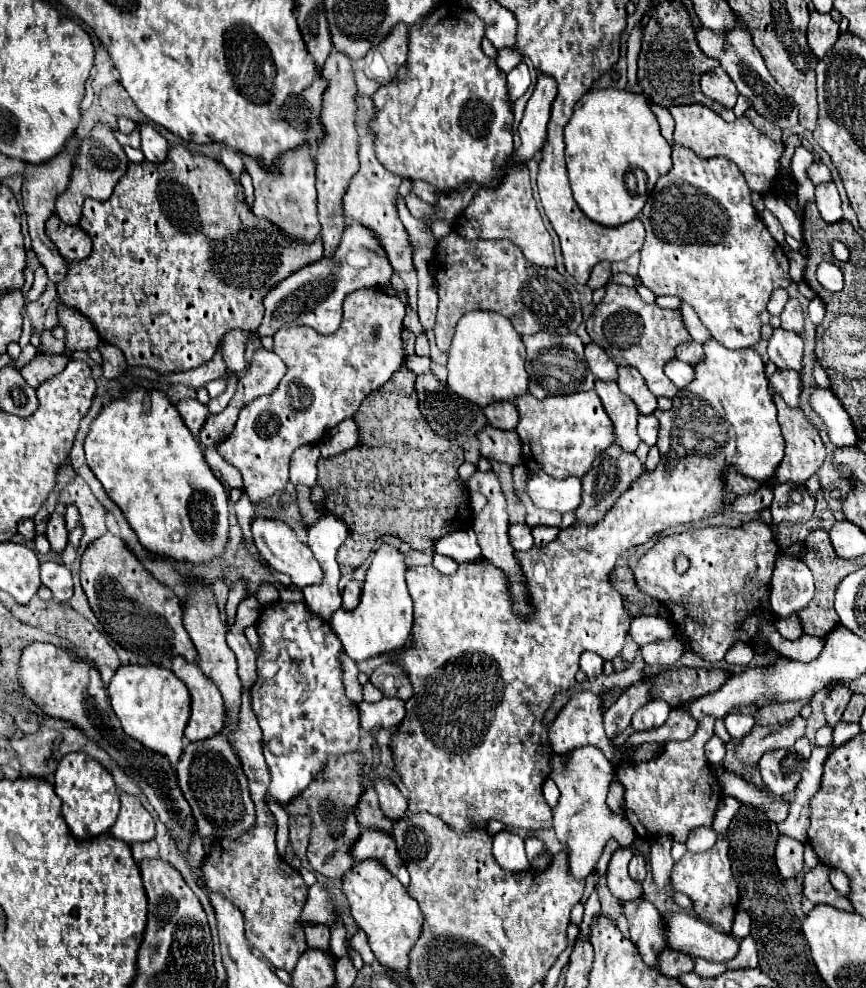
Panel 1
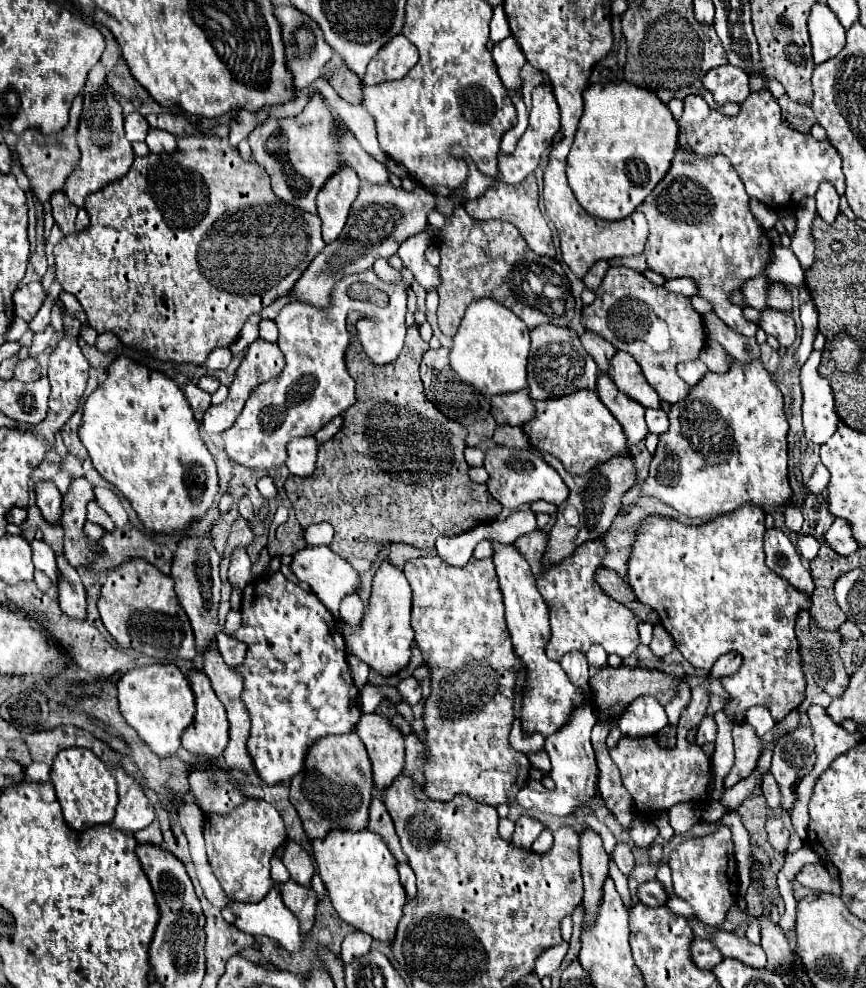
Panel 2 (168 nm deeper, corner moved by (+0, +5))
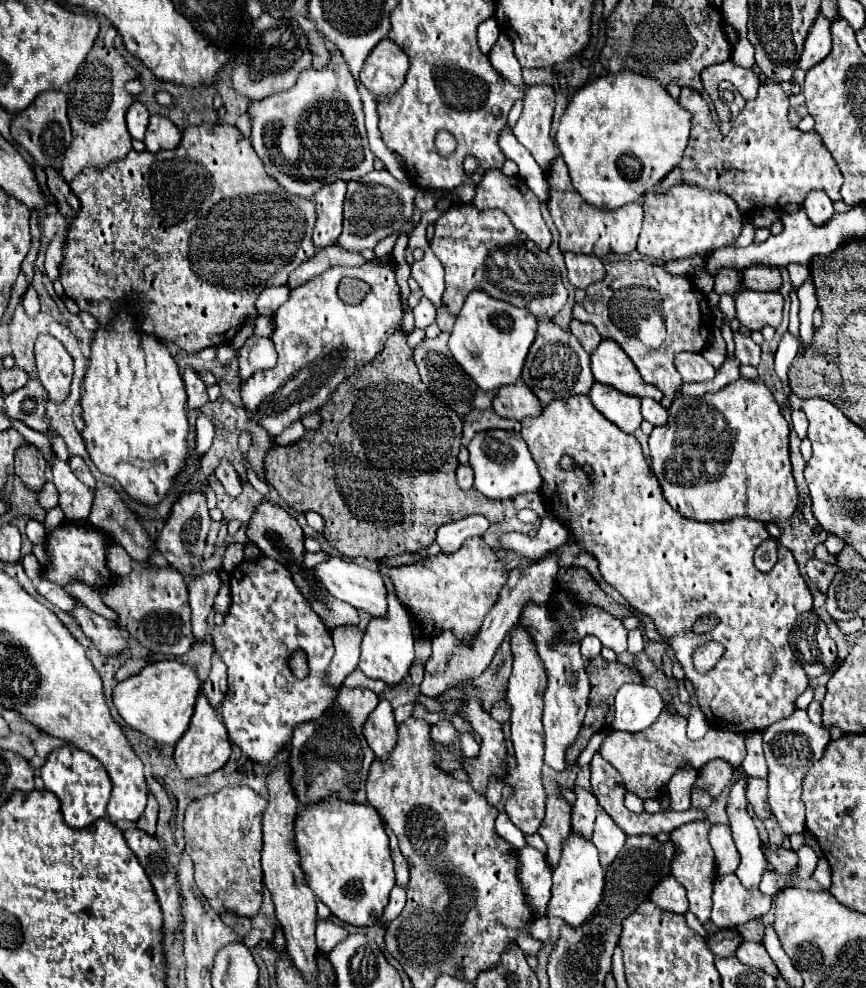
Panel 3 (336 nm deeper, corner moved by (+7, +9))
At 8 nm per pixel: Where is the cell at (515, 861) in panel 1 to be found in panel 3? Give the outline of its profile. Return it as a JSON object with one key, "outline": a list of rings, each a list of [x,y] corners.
{"outline":[[[501,811],[499,817],[497,817],[497,833],[499,833],[509,845],[513,845],[513,849],[521,849],[521,847],[525,845],[523,833],[509,821],[509,817],[507,817],[505,811]]]}

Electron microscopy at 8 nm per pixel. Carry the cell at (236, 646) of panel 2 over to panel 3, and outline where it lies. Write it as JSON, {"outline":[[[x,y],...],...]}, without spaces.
{"outline":[[[217,657],[213,659],[211,675],[203,683],[203,695],[213,705],[213,709],[217,709],[221,705],[221,701],[225,699],[225,695],[227,695],[227,673],[225,673],[225,665],[221,661],[217,661]]]}

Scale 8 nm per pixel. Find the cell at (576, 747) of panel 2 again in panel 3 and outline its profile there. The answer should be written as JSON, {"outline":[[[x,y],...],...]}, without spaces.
{"outline":[[[533,601],[523,605],[519,625],[525,627],[531,635],[531,641],[543,661],[547,673],[547,689],[543,693],[543,727],[545,727],[545,763],[555,769],[567,769],[565,751],[577,739],[581,729],[585,711],[587,711],[587,695],[589,695],[589,677],[585,673],[585,661],[579,653],[579,643],[561,641],[561,627],[549,613],[547,605],[537,605]]]}

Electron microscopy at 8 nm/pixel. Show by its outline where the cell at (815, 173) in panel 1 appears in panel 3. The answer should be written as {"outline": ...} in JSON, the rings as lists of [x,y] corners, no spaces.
{"outline":[[[767,81],[761,85],[759,97],[753,101],[747,101],[747,105],[739,111],[739,115],[735,117],[735,121],[731,125],[729,135],[721,135],[717,123],[713,121],[713,117],[709,113],[707,101],[701,97],[701,93],[697,89],[685,87],[681,91],[679,101],[685,109],[689,109],[693,113],[689,145],[685,149],[681,163],[661,183],[655,185],[655,193],[667,193],[671,189],[671,185],[675,185],[675,183],[687,183],[687,185],[701,187],[701,189],[723,191],[725,195],[729,195],[735,201],[737,209],[741,213],[753,213],[753,211],[761,209],[761,205],[775,207],[775,209],[787,207],[787,205],[801,205],[805,201],[807,193],[813,189],[825,191],[833,203],[841,199],[839,189],[843,185],[843,177],[837,169],[837,163],[833,161],[833,157],[829,157],[829,151],[825,149],[821,137],[817,137],[815,131],[805,133],[787,119],[789,117],[789,95],[783,91],[783,87],[779,83]]]}

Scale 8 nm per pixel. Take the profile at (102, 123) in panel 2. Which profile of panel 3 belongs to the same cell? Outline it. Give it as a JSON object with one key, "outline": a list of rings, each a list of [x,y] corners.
{"outline":[[[95,41],[75,77],[65,87],[73,129],[73,141],[65,151],[61,169],[65,181],[73,181],[85,165],[107,165],[123,159],[131,151],[131,135],[125,123],[125,113],[137,99],[125,89],[125,83],[131,79],[137,79],[137,71],[127,65],[125,57],[115,47],[105,47],[103,41]]]}

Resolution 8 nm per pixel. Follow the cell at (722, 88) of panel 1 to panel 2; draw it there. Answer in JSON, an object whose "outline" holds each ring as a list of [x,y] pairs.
{"outline":[[[732,65],[710,69],[704,75],[704,87],[714,95],[718,105],[724,105],[728,101],[742,103],[744,97],[748,97],[748,75],[742,69],[736,69]]]}

